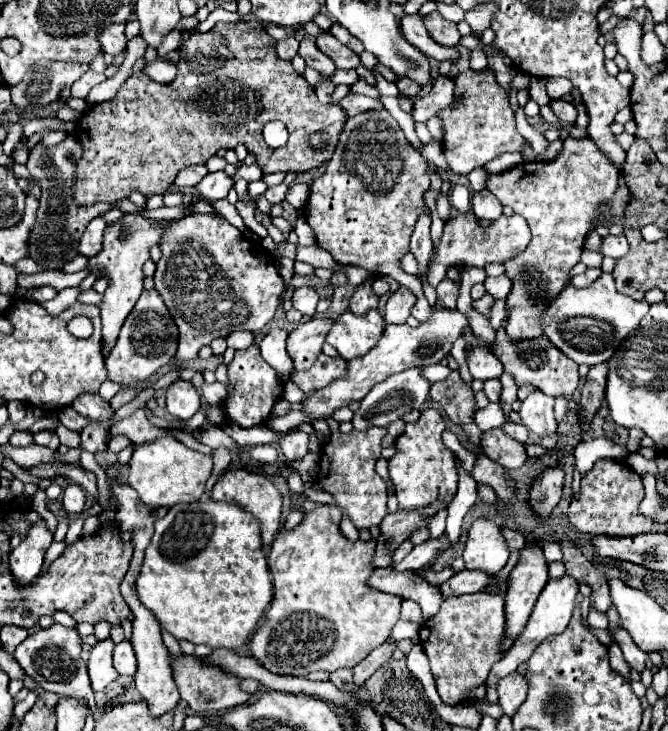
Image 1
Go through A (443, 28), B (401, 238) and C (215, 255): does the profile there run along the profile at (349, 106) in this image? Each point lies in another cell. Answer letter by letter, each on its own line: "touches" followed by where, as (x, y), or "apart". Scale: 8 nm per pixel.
A: apart
B: touches (365, 111)
C: apart

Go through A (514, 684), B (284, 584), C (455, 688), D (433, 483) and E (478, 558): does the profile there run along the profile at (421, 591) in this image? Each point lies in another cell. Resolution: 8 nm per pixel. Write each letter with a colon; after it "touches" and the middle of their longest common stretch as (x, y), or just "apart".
A: apart
B: touches (381, 591)
C: touches (436, 612)
D: apart
E: apart

